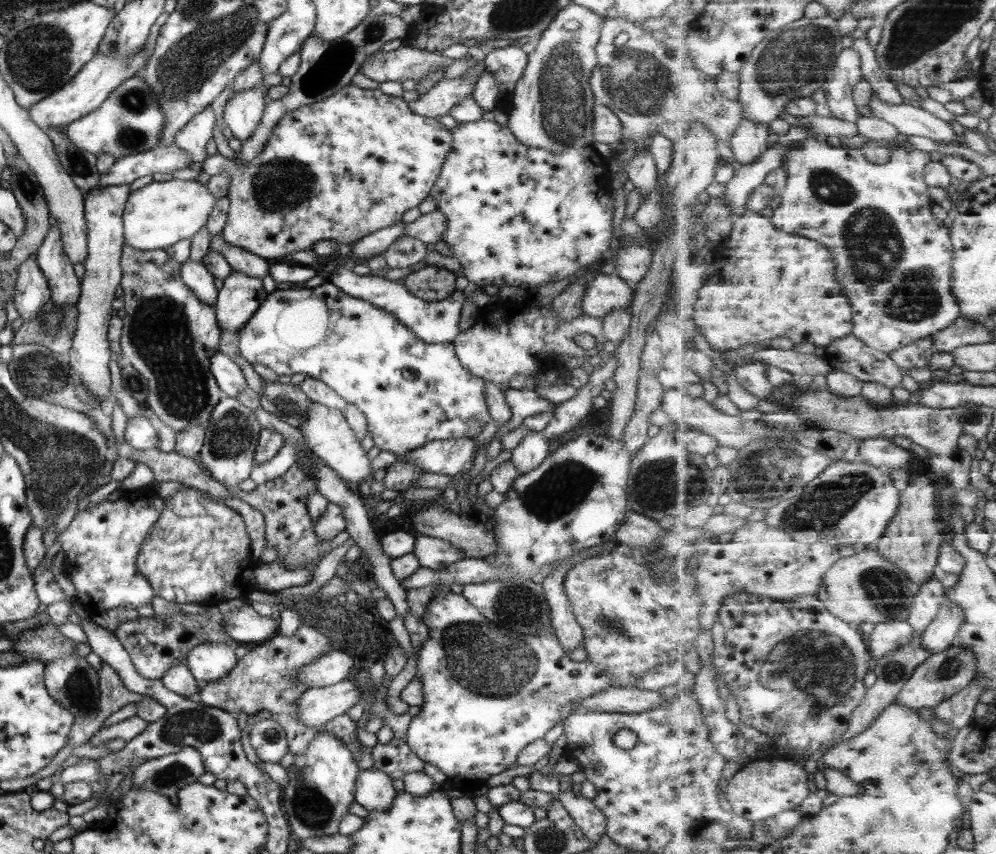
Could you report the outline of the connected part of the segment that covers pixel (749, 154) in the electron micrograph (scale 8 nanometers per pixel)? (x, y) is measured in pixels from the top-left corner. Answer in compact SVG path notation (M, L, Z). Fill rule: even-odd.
M744 119L731 142L732 154L743 166L756 162L769 149L769 134L763 124Z

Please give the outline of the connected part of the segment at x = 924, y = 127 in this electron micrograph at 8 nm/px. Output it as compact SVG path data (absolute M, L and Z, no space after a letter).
M877 94L871 96L868 104L872 116L893 124L901 135L919 136L936 142L955 143L965 146L965 139L958 140L953 126L922 107L909 104L891 104L881 100Z

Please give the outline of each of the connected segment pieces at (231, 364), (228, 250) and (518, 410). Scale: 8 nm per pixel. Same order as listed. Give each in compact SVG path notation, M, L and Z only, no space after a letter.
M217 351L208 361L209 372L213 375L221 394L235 398L241 389L247 387L239 365L232 358Z
M217 233L210 238L209 249L221 254L233 271L260 279L268 273L271 265L265 259L227 243L224 242L222 234Z
M509 387L502 391L502 393L507 407L511 410L511 418L497 428L490 438L490 441L516 429L522 424L524 418L552 410L554 407L547 400L536 395L534 390L512 389Z

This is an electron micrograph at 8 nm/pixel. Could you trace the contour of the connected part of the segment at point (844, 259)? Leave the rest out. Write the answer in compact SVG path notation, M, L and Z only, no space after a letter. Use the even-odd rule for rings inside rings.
M814 137L805 142L799 142L799 146L795 146L787 155L784 167L789 178L785 189L780 194L782 200L779 206L772 211L771 217L779 230L790 231L791 234L801 234L805 238L823 242L831 250L831 254L835 254L838 282L842 283L842 290L849 296L854 309L854 335L863 340L867 346L886 353L892 353L927 337L933 338L936 333L951 326L962 316L958 298L952 290L951 266L954 262L954 242L950 235L950 228L945 227L943 221L937 219L937 216L933 214L934 200L931 199L930 188L926 182L926 168L931 163L931 156L927 152L917 150L911 142L903 142L897 150L890 152L890 155L890 160L886 164L873 164L857 148L833 148L826 141L819 142Z

